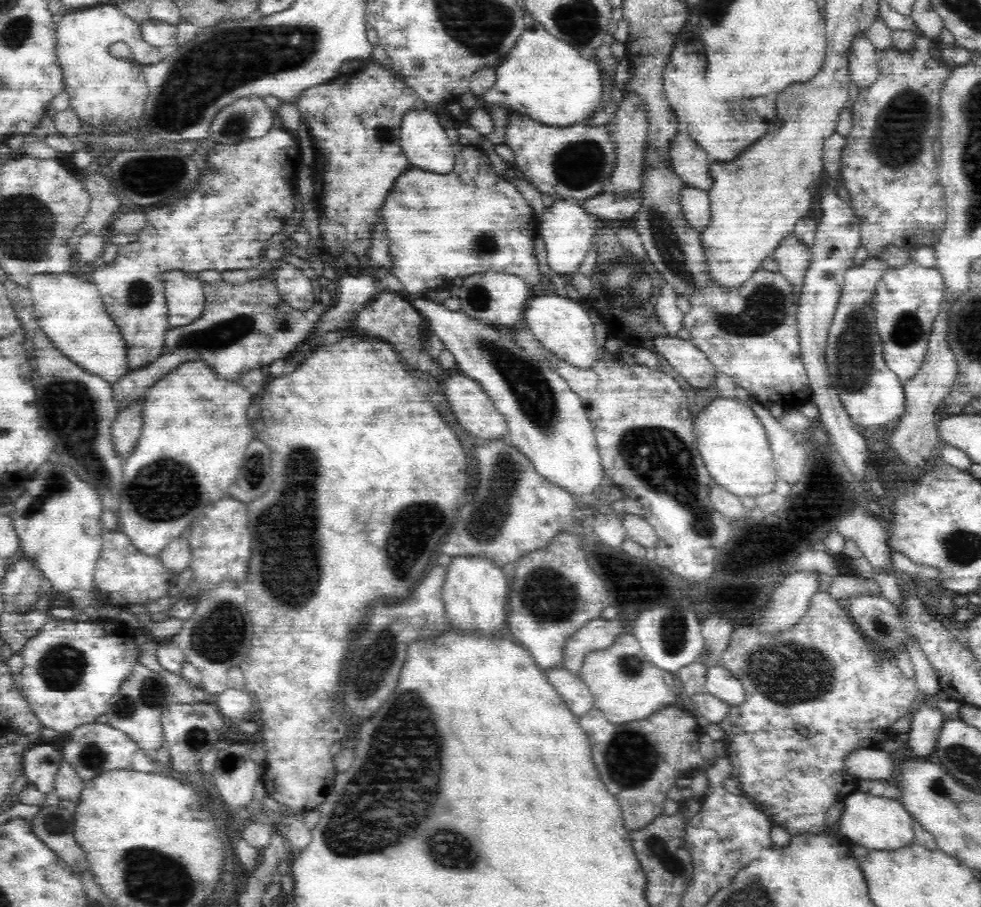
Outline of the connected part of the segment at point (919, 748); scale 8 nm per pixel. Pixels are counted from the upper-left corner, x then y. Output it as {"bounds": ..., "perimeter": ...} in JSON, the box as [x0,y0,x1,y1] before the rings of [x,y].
{"bounds":[905,706,945,760],"perimeter":[[[922,706],[908,730],[905,747],[912,752],[914,758],[928,760],[937,748],[937,735],[945,715],[927,706]]]}

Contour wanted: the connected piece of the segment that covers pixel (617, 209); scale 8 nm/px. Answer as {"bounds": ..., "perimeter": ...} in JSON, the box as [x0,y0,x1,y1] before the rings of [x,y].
{"bounds":[575,193,638,224],"perimeter":[[[602,193],[592,198],[575,201],[576,205],[592,219],[599,218],[600,221],[609,224],[616,224],[622,221],[631,221],[632,215],[638,210],[638,198],[634,197],[629,201],[614,199],[608,193]]]}

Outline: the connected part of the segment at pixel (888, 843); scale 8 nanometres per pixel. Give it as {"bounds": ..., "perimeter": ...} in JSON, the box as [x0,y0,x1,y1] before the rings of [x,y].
{"bounds":[838,790,914,849],"perimeter":[[[856,790],[842,798],[843,808],[838,814],[838,830],[849,844],[866,849],[896,849],[910,843],[914,838],[910,813],[898,800],[876,796],[870,792]]]}

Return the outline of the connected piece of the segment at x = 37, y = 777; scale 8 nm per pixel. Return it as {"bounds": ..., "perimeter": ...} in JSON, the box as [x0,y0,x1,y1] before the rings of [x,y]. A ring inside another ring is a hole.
{"bounds":[21,744,58,792],"perimeter":[[[31,744],[21,752],[22,779],[40,792],[48,792],[55,787],[56,762],[48,760],[48,756],[58,754],[57,749],[48,744]]]}

